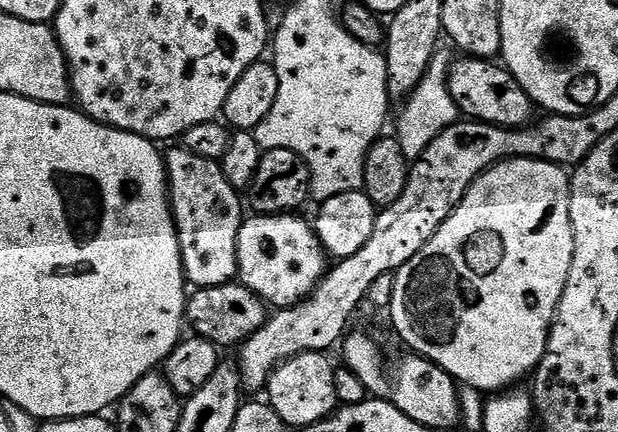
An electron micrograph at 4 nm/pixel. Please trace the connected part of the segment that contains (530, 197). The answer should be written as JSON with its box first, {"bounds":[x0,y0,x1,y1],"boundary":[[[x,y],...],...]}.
{"bounds":[387,157,575,395],"boundary":[[[511,157],[508,161],[500,161],[498,165],[481,174],[473,186],[465,192],[463,199],[455,207],[455,211],[435,231],[433,238],[426,243],[423,251],[415,255],[395,274],[395,295],[391,299],[387,313],[393,316],[393,329],[410,345],[412,352],[419,357],[434,361],[443,371],[453,376],[453,380],[470,389],[479,389],[493,395],[498,391],[508,390],[521,383],[525,376],[532,374],[541,364],[545,348],[549,346],[549,331],[553,327],[553,319],[563,299],[563,291],[567,287],[567,275],[571,275],[571,259],[575,255],[575,239],[573,224],[569,210],[570,174],[562,166],[553,165],[535,157]]]}

